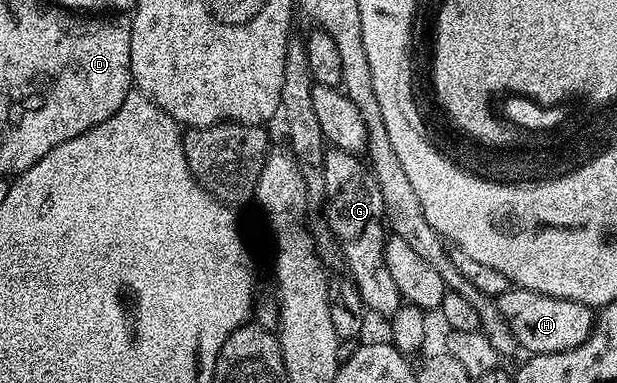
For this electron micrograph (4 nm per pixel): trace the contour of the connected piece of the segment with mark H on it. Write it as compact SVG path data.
M516 286L496 297L496 302L499 314L503 314L507 326L511 326L511 334L515 334L518 345L529 354L566 352L587 342L593 332L595 312L583 302L571 302Z

